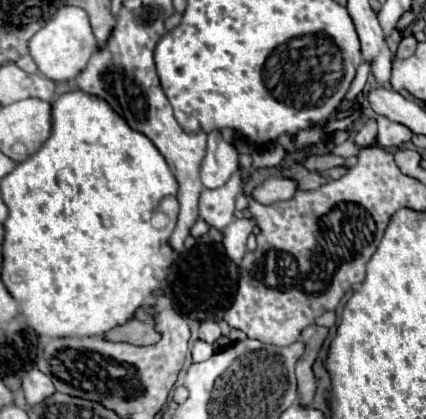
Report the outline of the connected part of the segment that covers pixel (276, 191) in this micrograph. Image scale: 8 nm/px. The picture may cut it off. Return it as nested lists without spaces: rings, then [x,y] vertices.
[[[269,177],[269,179],[263,181],[259,187],[253,189],[251,197],[253,197],[257,203],[271,205],[271,203],[275,203],[275,201],[291,199],[295,191],[297,191],[297,183],[295,183],[295,181],[283,179],[283,177]]]

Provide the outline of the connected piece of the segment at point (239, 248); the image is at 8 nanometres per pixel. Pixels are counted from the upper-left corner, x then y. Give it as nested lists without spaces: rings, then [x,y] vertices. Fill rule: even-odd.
[[[235,219],[233,223],[229,223],[221,235],[223,235],[223,247],[225,247],[225,255],[229,255],[229,259],[233,259],[235,263],[241,261],[241,257],[247,253],[247,237],[253,231],[255,221],[253,219]]]

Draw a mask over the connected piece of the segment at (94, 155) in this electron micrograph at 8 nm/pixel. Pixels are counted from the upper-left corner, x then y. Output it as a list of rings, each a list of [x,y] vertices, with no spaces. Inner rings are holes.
[[[81,89],[63,93],[51,101],[51,135],[41,145],[37,153],[33,153],[23,163],[17,163],[15,169],[5,175],[1,181],[1,193],[3,201],[9,209],[9,217],[3,223],[5,239],[3,239],[3,283],[7,291],[13,295],[15,301],[19,301],[21,313],[25,315],[27,323],[35,329],[35,333],[45,337],[93,337],[103,335],[109,329],[127,323],[135,309],[143,305],[143,301],[159,287],[159,283],[165,279],[165,273],[173,261],[173,251],[167,245],[179,213],[177,203],[177,181],[159,153],[159,149],[153,145],[153,141],[139,131],[133,131],[121,115],[117,115],[105,99],[97,99],[97,95],[89,95]]]

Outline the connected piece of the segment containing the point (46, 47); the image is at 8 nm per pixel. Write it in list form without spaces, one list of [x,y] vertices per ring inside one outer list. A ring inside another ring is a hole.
[[[63,5],[57,9],[57,13],[29,39],[29,57],[37,63],[39,71],[51,79],[51,81],[71,81],[75,79],[87,65],[91,53],[97,49],[95,35],[91,31],[89,19],[81,7]]]

